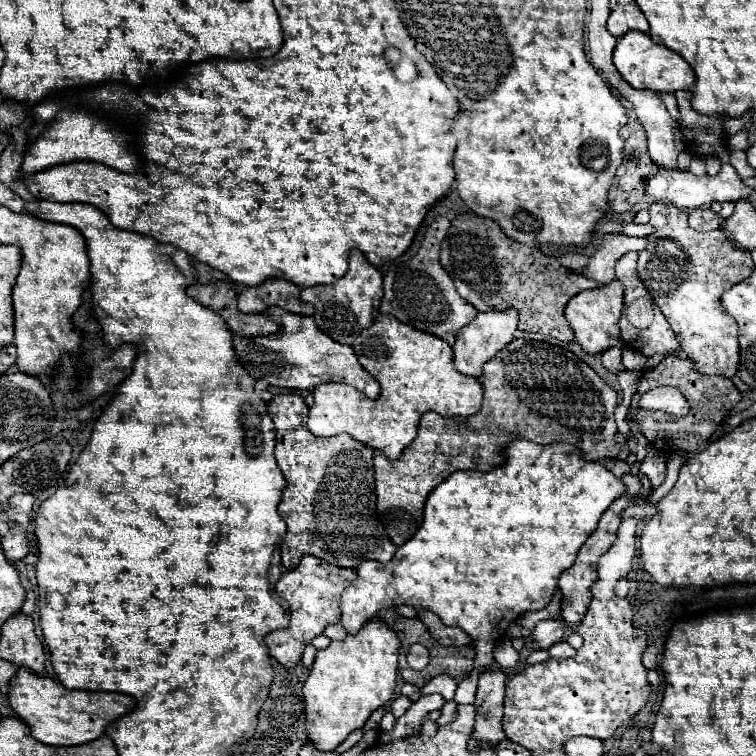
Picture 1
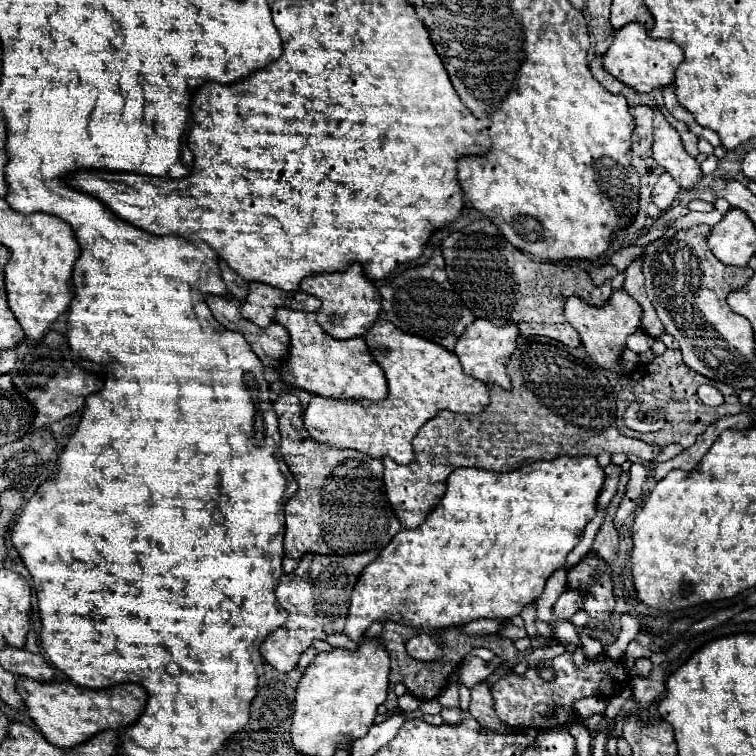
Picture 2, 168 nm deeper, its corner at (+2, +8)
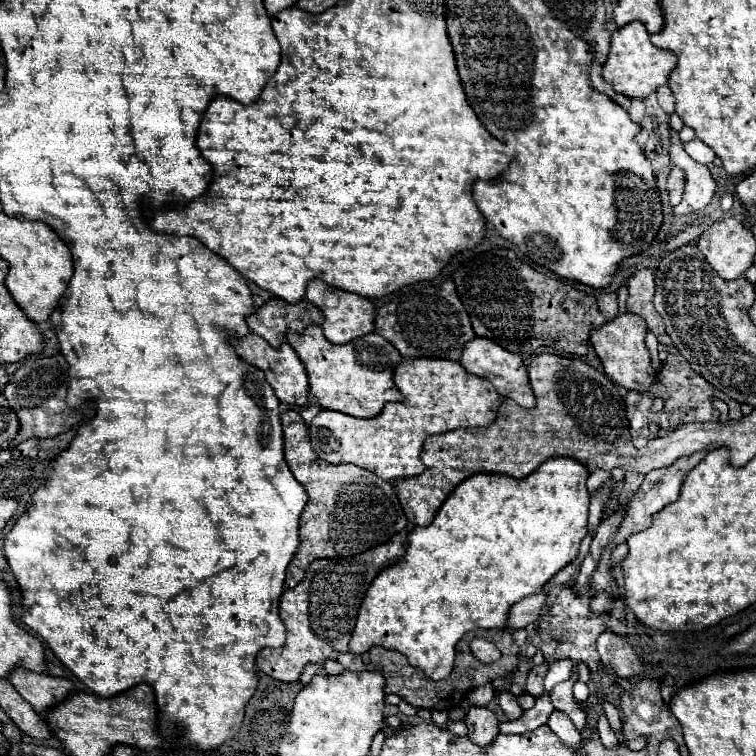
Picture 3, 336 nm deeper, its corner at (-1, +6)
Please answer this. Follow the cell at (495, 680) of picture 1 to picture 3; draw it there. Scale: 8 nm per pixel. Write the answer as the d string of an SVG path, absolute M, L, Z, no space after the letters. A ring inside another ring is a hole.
M477 706L469 708L465 724L467 724L467 736L477 746L489 746L499 734L497 716L487 708L477 708Z

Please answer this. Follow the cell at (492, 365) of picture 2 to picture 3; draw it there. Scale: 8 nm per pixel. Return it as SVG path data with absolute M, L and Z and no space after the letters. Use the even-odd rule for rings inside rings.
M475 338L473 342L465 344L461 364L467 372L477 374L481 378L487 378L501 396L515 400L523 408L535 408L537 402L535 402L533 390L529 386L527 370L523 366L523 360L517 358L517 354L509 354L507 350L501 350L501 346L497 346L495 342L489 342L489 338Z

